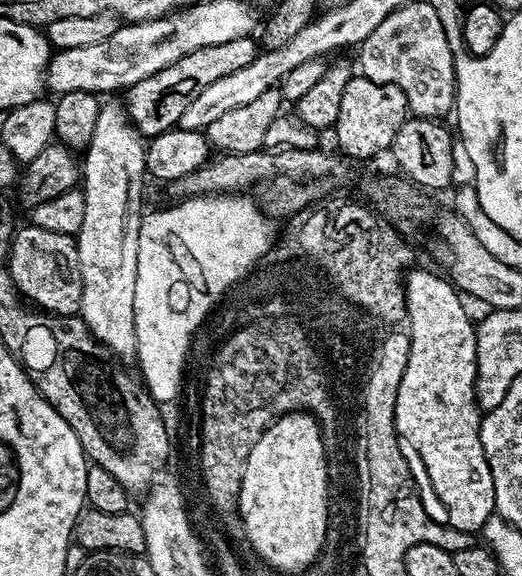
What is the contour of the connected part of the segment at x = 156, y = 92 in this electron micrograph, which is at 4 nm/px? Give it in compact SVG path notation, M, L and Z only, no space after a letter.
M251 36L192 51L177 62L170 63L164 70L126 89L128 120L145 139L156 137L168 129L177 128L182 119L182 111L186 111L186 107L190 107L190 103L194 103L194 99L198 99L198 95L202 95L202 91L206 91L210 83L232 74L233 71L242 71L242 67L250 67L257 52L257 42Z

